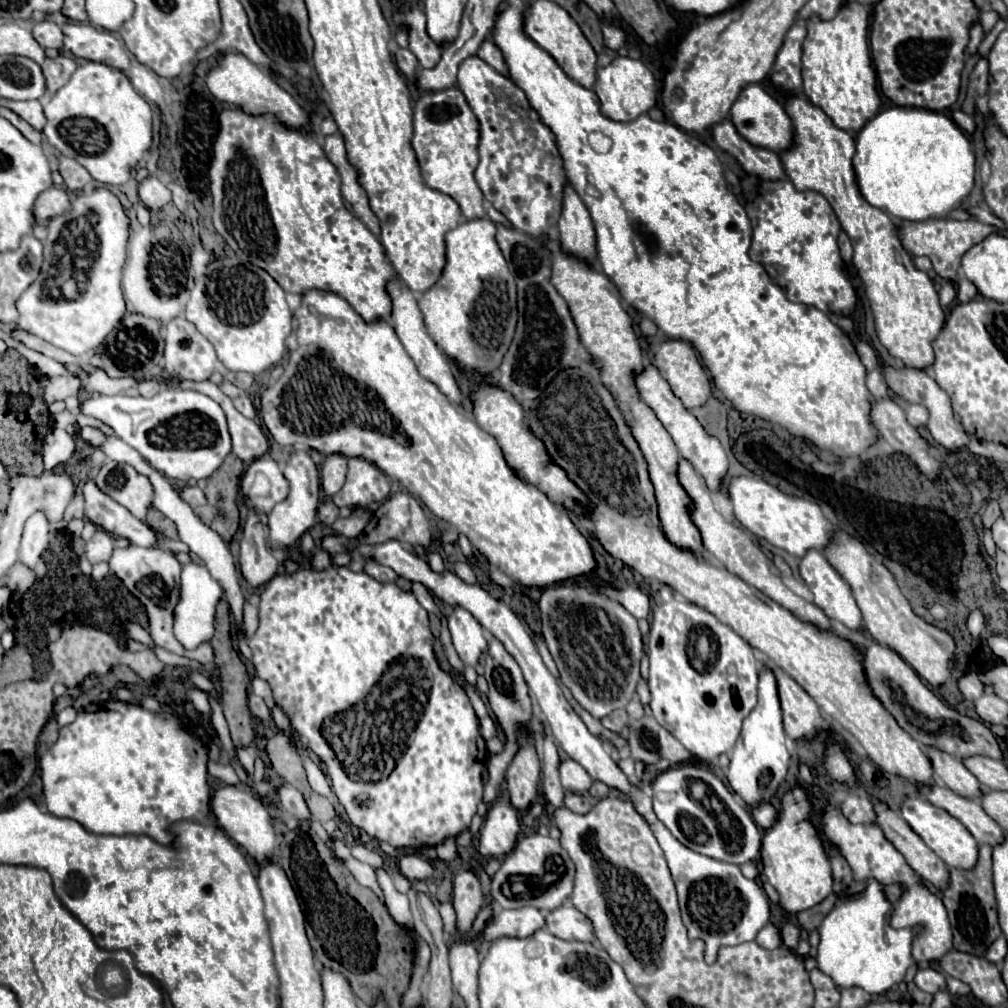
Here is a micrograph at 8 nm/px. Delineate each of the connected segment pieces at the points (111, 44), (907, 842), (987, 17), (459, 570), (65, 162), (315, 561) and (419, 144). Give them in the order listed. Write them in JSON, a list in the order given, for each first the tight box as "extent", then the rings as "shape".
[{"extent":[62,22,130,72],"shape":[[[66,22],[62,28],[64,28],[64,50],[70,50],[78,58],[102,62],[122,72],[128,70],[130,58],[120,38],[112,36],[110,32],[98,30],[90,24]]]},{"extent":[870,796,948,888],"shape":[[[870,796],[874,804],[874,814],[876,814],[876,824],[882,828],[886,840],[906,858],[908,866],[924,880],[934,884],[936,888],[946,888],[948,884],[948,866],[944,860],[940,860],[926,844],[908,828],[908,824],[890,810],[882,800]]]},{"extent":[980,11,999,33],"shape":[[[995,11],[983,12],[980,16],[980,23],[984,33],[989,33],[999,20],[999,15]]]},{"extent":[454,562,476,584],"shape":[[[458,562],[458,564],[454,566],[454,572],[456,572],[464,582],[468,582],[468,584],[474,584],[474,582],[476,582],[476,576],[474,576],[472,568],[470,568],[468,564],[464,564],[464,562]]]},{"extent":[58,156,92,192],"shape":[[[58,156],[58,162],[60,162],[60,174],[64,178],[64,184],[70,192],[76,192],[76,190],[82,190],[88,182],[92,182],[92,176],[90,172],[78,164],[76,160],[68,158],[68,156]]]},{"extent":[312,550,332,570],"shape":[[[318,550],[312,556],[312,568],[314,570],[326,570],[330,564],[332,564],[332,558],[330,558],[330,554],[326,550]]]},{"extent":[412,88,486,220],"shape":[[[458,88],[438,92],[424,90],[420,94],[414,104],[412,148],[420,162],[420,172],[426,186],[456,200],[466,220],[486,218],[482,206],[484,198],[474,180],[474,168],[478,164],[478,120]]]}]

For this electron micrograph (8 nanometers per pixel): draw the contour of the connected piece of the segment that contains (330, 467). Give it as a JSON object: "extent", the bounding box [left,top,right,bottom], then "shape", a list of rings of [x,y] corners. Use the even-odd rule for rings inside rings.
{"extent":[320,454,346,496],"shape":[[[330,454],[320,466],[320,484],[326,496],[334,496],[346,480],[346,456]]]}

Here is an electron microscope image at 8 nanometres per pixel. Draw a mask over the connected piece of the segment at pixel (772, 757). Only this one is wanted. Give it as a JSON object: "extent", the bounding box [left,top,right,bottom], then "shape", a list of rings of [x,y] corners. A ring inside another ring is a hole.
{"extent":[726,670,790,806],"shape":[[[762,670],[758,682],[758,704],[742,724],[742,734],[730,752],[730,768],[726,774],[732,790],[738,792],[748,806],[758,806],[770,800],[774,792],[780,788],[782,780],[786,778],[790,754],[784,742],[786,734],[782,732],[782,710],[776,692],[776,680],[772,672]]]}

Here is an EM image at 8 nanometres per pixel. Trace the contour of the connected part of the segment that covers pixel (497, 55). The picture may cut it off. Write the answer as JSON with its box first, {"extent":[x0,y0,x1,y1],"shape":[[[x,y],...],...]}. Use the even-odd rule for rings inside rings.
{"extent":[478,40,510,76],"shape":[[[484,40],[480,50],[478,50],[478,58],[482,58],[492,70],[496,70],[498,74],[502,76],[510,76],[508,72],[508,66],[506,66],[506,60],[504,60],[504,54],[502,50],[492,42],[492,40]]]}

